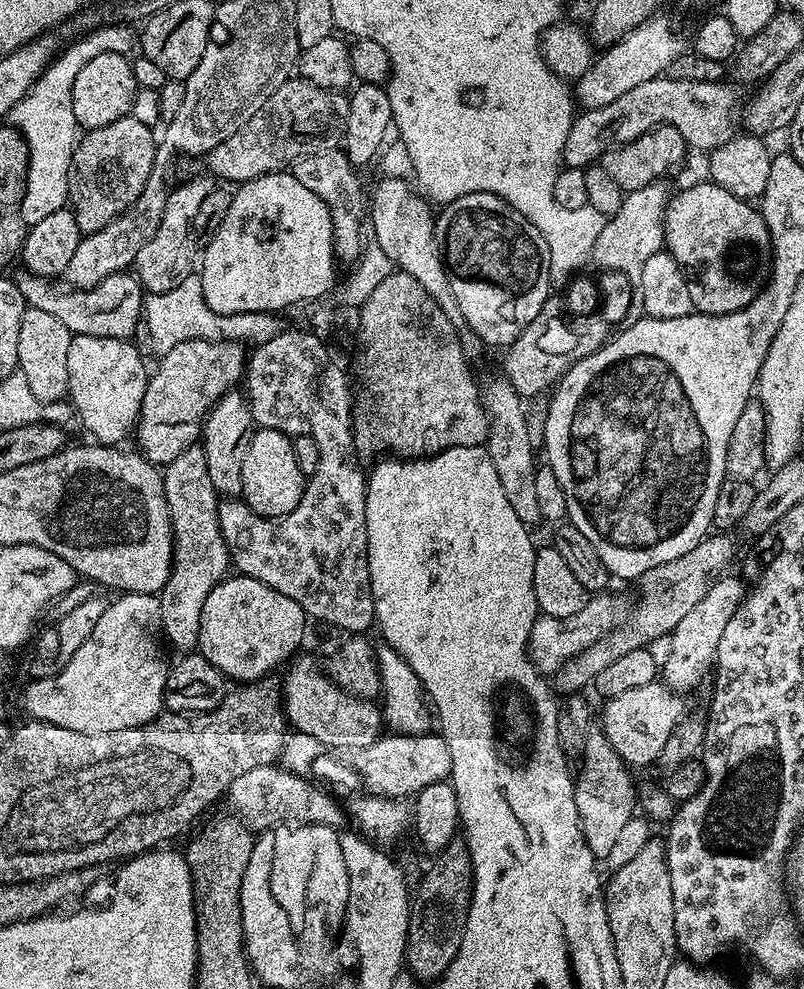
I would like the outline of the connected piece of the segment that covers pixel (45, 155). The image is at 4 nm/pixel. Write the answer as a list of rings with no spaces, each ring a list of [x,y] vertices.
[[[76,48],[69,56],[64,55],[57,55],[10,113],[11,127],[24,137],[28,147],[27,188],[22,200],[22,216],[28,226],[42,222],[47,215],[67,205],[70,162],[78,139],[72,77],[74,70],[84,63],[86,52]]]

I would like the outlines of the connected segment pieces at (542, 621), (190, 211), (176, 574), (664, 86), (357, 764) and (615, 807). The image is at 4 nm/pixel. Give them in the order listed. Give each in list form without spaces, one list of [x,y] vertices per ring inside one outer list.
[[[609,594],[593,595],[578,610],[578,614],[570,614],[570,618],[550,618],[549,616],[537,615],[532,629],[528,635],[528,658],[542,674],[555,674],[557,670],[568,664],[575,656],[582,654],[594,642],[603,640],[613,628],[621,623],[620,600]]]
[[[208,174],[203,175],[196,176],[186,184],[178,188],[173,187],[169,191],[166,214],[162,214],[162,226],[158,226],[158,234],[154,234],[154,238],[150,238],[150,242],[146,242],[142,250],[138,250],[134,275],[140,281],[141,289],[145,293],[174,290],[178,282],[193,275],[194,265],[198,260],[198,244],[196,248],[198,237],[192,223],[198,214],[198,209],[202,207],[202,201],[206,199],[206,194],[210,194],[210,190],[214,187],[213,177]]]
[[[199,443],[192,444],[174,462],[163,465],[166,506],[172,523],[172,573],[166,586],[158,594],[162,636],[177,648],[177,653],[188,654],[198,645],[198,630],[202,622],[202,606],[206,594],[225,579],[230,572],[227,544],[219,526],[221,497],[210,482],[206,470],[206,454]]]
[[[667,74],[650,82],[642,82],[634,86],[634,90],[622,94],[622,98],[614,98],[610,106],[581,111],[573,119],[564,147],[563,167],[585,169],[603,161],[610,149],[634,142],[659,124],[674,126],[689,149],[697,148],[701,154],[713,152],[737,135],[738,104],[736,108],[735,90],[728,82],[686,82],[675,80]]]
[[[430,732],[419,736],[384,734],[370,746],[336,746],[328,748],[326,752],[332,760],[350,767],[369,795],[392,799],[415,797],[426,786],[443,783],[452,772],[450,750],[443,736]]]
[[[592,726],[586,734],[584,754],[579,758],[578,765],[580,773],[577,771],[574,776],[574,793],[580,829],[592,855],[607,858],[619,832],[637,811],[637,785],[628,773],[631,772],[629,765],[624,763],[614,746],[610,746],[603,727]]]

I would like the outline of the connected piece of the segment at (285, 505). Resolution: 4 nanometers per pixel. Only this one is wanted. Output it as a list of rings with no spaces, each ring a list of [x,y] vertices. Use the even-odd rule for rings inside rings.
[[[257,427],[250,438],[250,450],[242,461],[242,490],[245,504],[262,516],[284,517],[298,506],[302,498],[306,477],[298,470],[298,458],[294,458],[293,437],[285,432]]]

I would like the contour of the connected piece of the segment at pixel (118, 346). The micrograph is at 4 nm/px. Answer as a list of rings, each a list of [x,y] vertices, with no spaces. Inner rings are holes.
[[[73,335],[70,342],[70,351],[66,354],[66,370],[70,373],[67,399],[70,401],[75,415],[80,416],[84,428],[89,432],[93,441],[105,446],[116,446],[120,440],[129,439],[130,433],[135,429],[136,421],[140,418],[142,398],[146,394],[146,386],[150,375],[146,367],[145,357],[140,356],[132,340],[119,340],[118,338],[98,338],[97,336]]]

